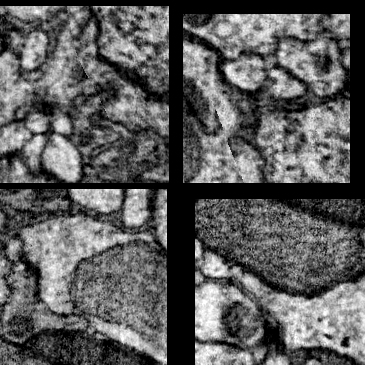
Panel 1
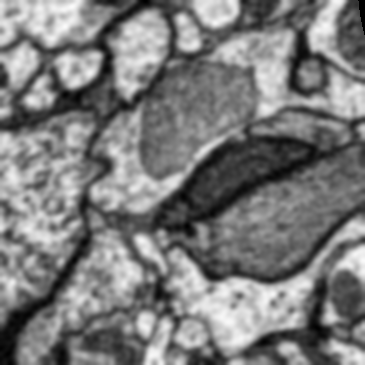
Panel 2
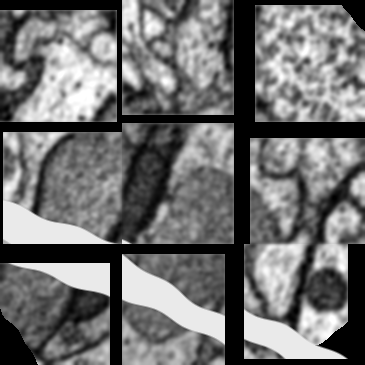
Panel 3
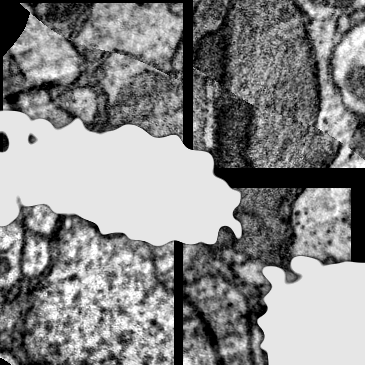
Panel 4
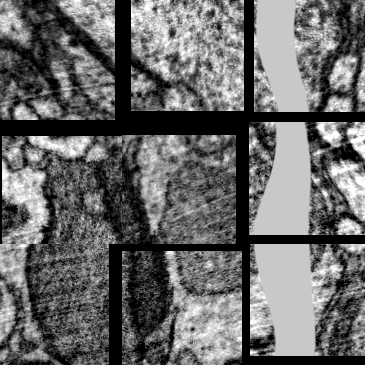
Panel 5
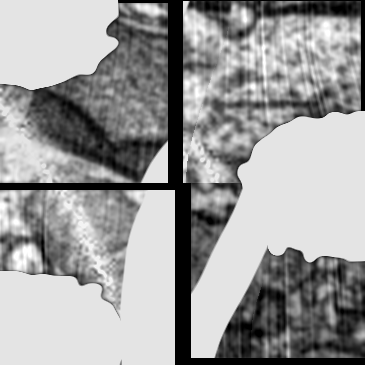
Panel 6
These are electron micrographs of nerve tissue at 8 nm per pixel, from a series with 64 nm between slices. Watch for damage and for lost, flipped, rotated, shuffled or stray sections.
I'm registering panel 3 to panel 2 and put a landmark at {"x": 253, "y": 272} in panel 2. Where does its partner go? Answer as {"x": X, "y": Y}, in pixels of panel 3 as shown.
{"x": 86, "y": 138}

